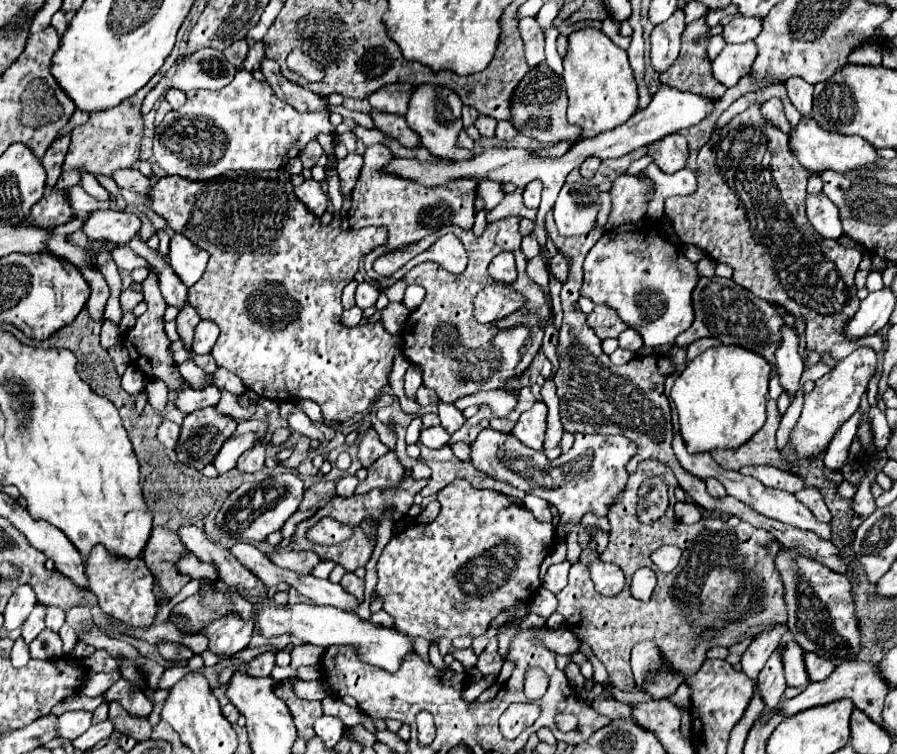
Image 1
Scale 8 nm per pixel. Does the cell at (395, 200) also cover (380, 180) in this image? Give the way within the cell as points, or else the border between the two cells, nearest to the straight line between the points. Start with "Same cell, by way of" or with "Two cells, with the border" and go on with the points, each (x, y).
Same cell, by way of (392, 188)

